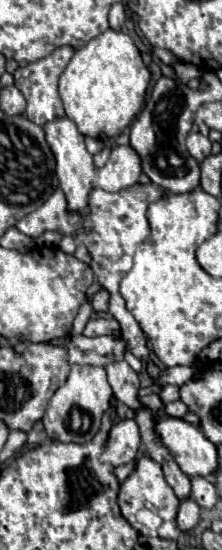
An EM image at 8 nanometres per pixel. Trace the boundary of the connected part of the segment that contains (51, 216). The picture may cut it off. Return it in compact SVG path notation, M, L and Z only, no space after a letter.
M136 182L134 186L124 188L120 192L106 192L106 190L100 190L100 188L92 188L90 196L88 196L90 212L86 216L82 216L82 214L76 214L76 212L68 212L64 192L54 190L52 196L40 208L36 208L34 212L30 212L22 220L18 220L16 228L20 232L24 232L26 236L30 236L30 238L38 238L42 232L54 230L54 232L60 232L60 234L74 236L78 242L82 242L88 248L90 256L92 256L90 268L96 276L96 282L104 290L110 292L110 314L120 322L122 338L126 340L128 350L136 358L140 358L142 362L148 362L148 374L158 384L162 384L162 386L166 386L166 384L182 386L186 380L192 378L196 368L188 368L188 366L174 366L174 368L164 368L164 370L156 368L150 362L150 350L146 346L146 338L144 338L138 322L134 320L134 316L130 316L130 312L126 310L126 304L124 304L124 300L118 292L122 276L132 268L132 258L134 258L134 252L136 252L138 244L144 244L150 236L150 224L148 224L148 218L146 218L146 210L154 200L162 200L164 194L166 192L158 186L154 186L152 182L150 184L138 184Z

